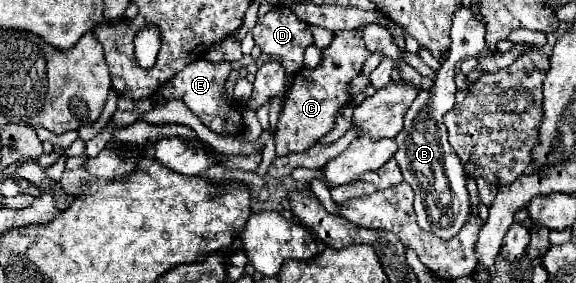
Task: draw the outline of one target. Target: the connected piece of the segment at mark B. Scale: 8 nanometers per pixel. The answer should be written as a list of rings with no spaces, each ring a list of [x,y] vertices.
[[[452,64],[440,66],[434,76],[434,84],[430,90],[420,90],[416,100],[406,112],[404,128],[394,138],[398,144],[398,150],[394,154],[404,180],[412,186],[416,200],[414,210],[420,228],[440,236],[442,240],[450,240],[456,236],[456,232],[464,226],[464,220],[470,212],[470,198],[466,190],[466,174],[464,168],[454,152],[454,148],[448,144],[448,132],[442,122],[442,116],[452,110],[456,84],[454,84],[454,68]]]

